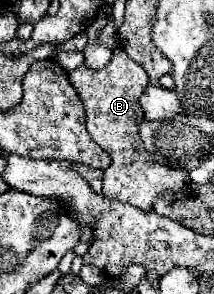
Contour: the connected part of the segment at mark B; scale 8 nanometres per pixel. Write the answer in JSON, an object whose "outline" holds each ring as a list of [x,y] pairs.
{"outline":[[[120,47],[114,49],[114,55],[110,63],[106,63],[106,67],[90,71],[90,67],[82,63],[82,67],[76,67],[68,73],[68,79],[86,107],[86,123],[90,137],[100,147],[104,147],[104,151],[112,159],[112,165],[104,171],[104,195],[136,205],[140,209],[150,209],[152,201],[156,201],[168,189],[180,191],[186,183],[190,183],[188,171],[182,171],[180,167],[170,167],[168,163],[158,163],[144,149],[144,143],[138,135],[138,127],[144,121],[140,95],[148,85],[148,75]]]}

